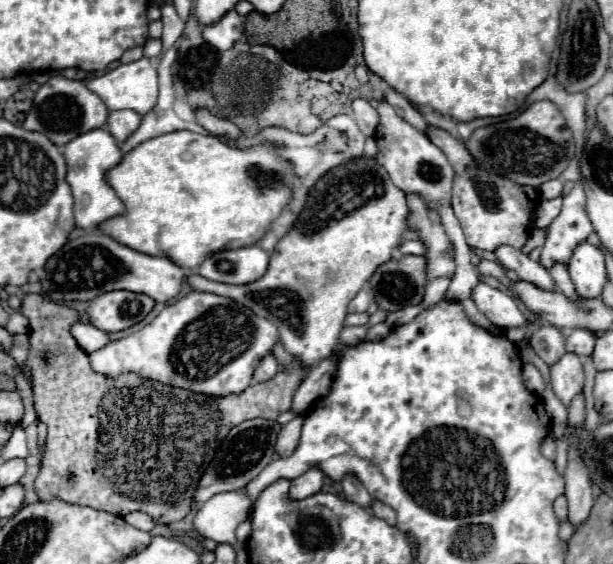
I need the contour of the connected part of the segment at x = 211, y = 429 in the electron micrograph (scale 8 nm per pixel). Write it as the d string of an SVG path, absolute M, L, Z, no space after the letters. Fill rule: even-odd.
M28 293L22 299L22 315L30 321L30 353L24 367L30 371L38 419L48 425L46 453L34 485L38 499L50 501L50 497L58 497L66 503L102 509L120 517L132 511L142 511L150 515L156 525L170 525L184 519L196 505L194 493L198 481L206 471L206 465L214 459L214 451L226 439L226 433L248 419L278 419L280 413L292 407L292 397L308 373L308 369L302 369L300 361L292 359L292 363L280 369L270 381L252 383L246 391L230 397L190 393L188 389L146 381L136 373L106 377L104 373L94 373L88 353L70 333L70 327L78 321L74 309L46 301L40 293ZM68 473L74 475L72 481L68 481Z

